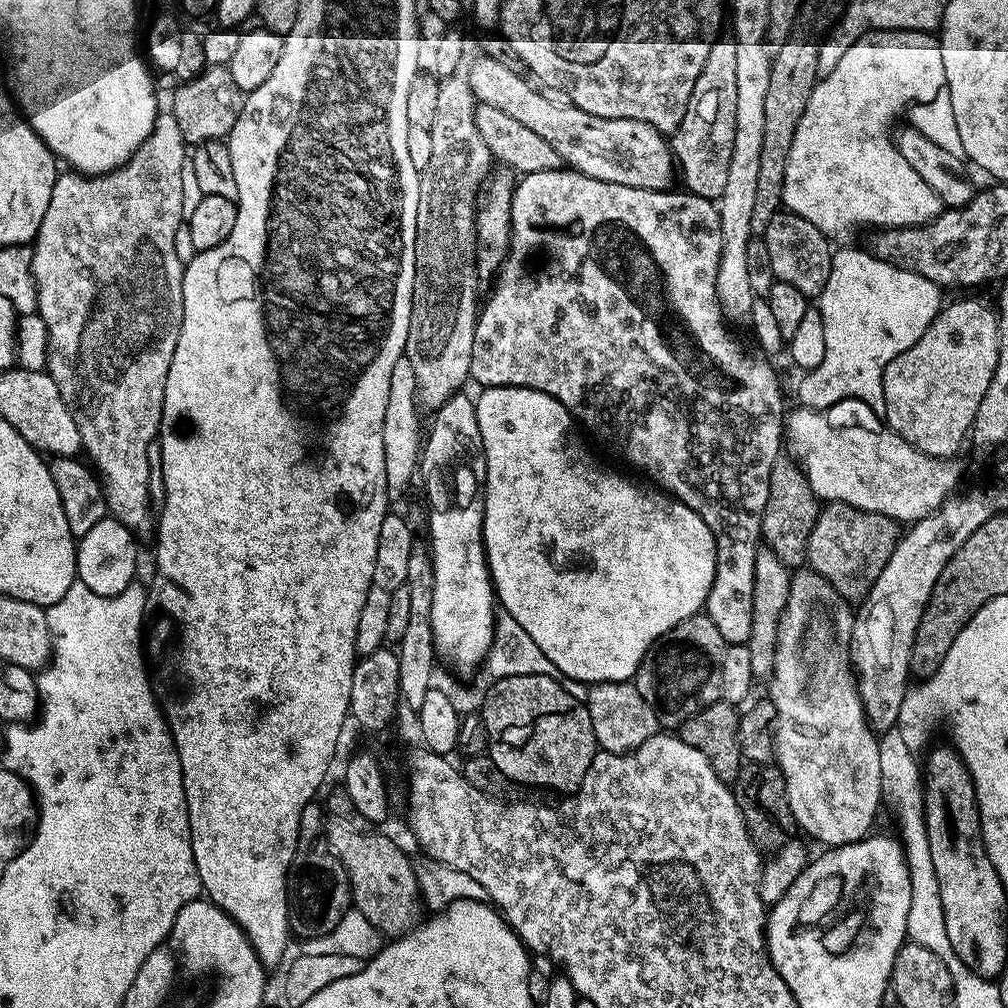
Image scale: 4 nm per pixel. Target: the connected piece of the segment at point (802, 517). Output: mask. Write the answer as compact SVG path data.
M788 458L777 460L770 474L770 494L760 531L763 543L774 550L774 554L778 554L780 561L790 570L799 569L807 561L810 530L814 530L814 522L820 517L821 507L821 501L816 499L799 464Z

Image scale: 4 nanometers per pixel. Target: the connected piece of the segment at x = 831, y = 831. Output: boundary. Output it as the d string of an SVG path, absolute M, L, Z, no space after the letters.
M804 566L792 572L792 585L790 586L790 598L786 602L786 610L780 619L778 628L778 646L774 658L774 670L767 685L767 695L774 702L776 711L776 754L774 763L779 768L786 782L786 794L790 802L790 810L796 819L795 827L801 828L805 832L805 837L813 836L818 843L824 844L828 848L840 848L844 844L856 844L863 840L865 836L873 831L872 823L876 820L876 811L882 804L884 796L881 759L879 757L879 739L877 733L873 732L868 716L864 713L864 699L860 697L860 686L858 677L852 666L852 631L855 628L856 617L854 608L849 601L844 599L844 595L838 591L826 578L822 578L811 568Z

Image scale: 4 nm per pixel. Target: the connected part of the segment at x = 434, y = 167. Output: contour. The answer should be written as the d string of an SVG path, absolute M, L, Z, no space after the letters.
M457 74L440 80L440 89L438 90L438 118L434 118L434 126L432 127L433 150L429 165L426 166L424 172L420 174L420 193L418 194L418 218L416 219L416 273L414 274L414 294L412 295L412 309L410 310L410 330L406 338L406 346L404 347L403 359L410 362L410 366L414 369L414 380L416 382L416 398L417 401L425 409L435 410L445 404L451 396L457 395L461 391L460 388L464 383L469 383L470 377L470 358L474 350L474 330L476 329L476 318L478 315L478 300L476 304L476 291L482 288L482 283L477 276L476 271L476 218L478 197L482 192L482 181L493 171L494 161L490 154L490 146L486 146L482 134L478 134L478 126L474 122L474 114L476 113L476 99L468 85L467 75Z

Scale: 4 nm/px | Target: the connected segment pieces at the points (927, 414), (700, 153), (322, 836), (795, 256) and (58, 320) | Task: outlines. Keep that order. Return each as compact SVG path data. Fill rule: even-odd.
M956 300L953 304L945 303L940 312L930 323L929 328L920 337L914 346L910 346L902 354L898 354L896 358L885 368L884 374L884 394L885 394L885 414L883 419L888 427L893 428L896 433L906 442L910 442L910 446L914 446L922 454L927 456L939 456L941 458L952 458L957 454L956 451L963 446L964 440L969 439L972 423L978 414L978 406L982 406L982 398L986 398L986 390L990 386L990 382L994 378L994 370L998 366L998 350L1000 349L1000 322L995 311L992 312L980 300Z
M717 38L712 43L710 58L706 58L706 66L702 66L698 82L694 82L686 114L670 136L675 163L679 171L680 168L684 171L683 187L695 196L713 202L719 201L722 190L726 190L730 154L734 154L734 122L738 106L737 62L735 40Z
M313 802L305 806L300 819L300 840L294 850L292 865L288 871L288 930L297 941L303 942L310 938L322 938L322 934L330 934L338 922L342 922L342 914L353 907L352 887L348 881L342 862L332 852L326 839L326 812L319 803Z
M780 210L770 220L762 238L770 250L770 266L774 266L777 280L786 282L790 286L798 286L798 290L802 290L802 294L806 297L820 297L830 276L834 251L829 237L822 235L818 226L814 226L814 222L806 222L806 218L798 214Z
M164 110L157 115L154 123L151 125L146 142L142 142L142 146L138 148L135 154L126 161L122 167L115 168L112 172L104 172L100 176L85 176L75 170L68 170L64 173L57 175L54 182L54 194L50 194L50 206L46 206L46 218L42 218L42 226L38 230L34 245L32 249L32 277L36 283L38 290L38 306L36 311L39 312L42 322L46 322L46 330L48 331L48 366L47 373L54 378L54 386L58 386L58 394L62 394L62 402L66 402L66 406L72 412L74 422L78 426L78 434L80 435L80 446L83 455L88 455L91 467L98 473L99 479L102 481L102 489L104 493L105 502L107 504L107 511L110 513L111 519L122 522L134 534L141 534L140 532L151 533L154 528L154 512L148 509L148 478L152 472L153 467L150 465L147 456L147 447L152 440L157 439L160 431L160 419L162 418L162 402L166 394L166 376L170 374L170 362L174 350L178 346L178 334L182 330L182 318L184 311L182 310L182 278L184 277L184 264L178 260L174 250L174 234L177 233L180 224L185 223L186 218L182 214L182 166L186 163L186 145L182 138L182 133L178 128L177 118L172 116L171 111Z

